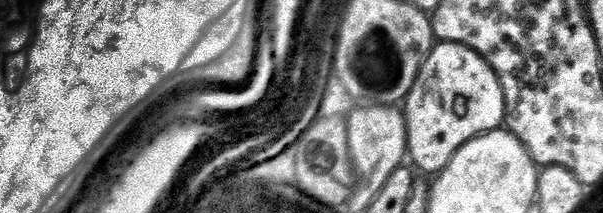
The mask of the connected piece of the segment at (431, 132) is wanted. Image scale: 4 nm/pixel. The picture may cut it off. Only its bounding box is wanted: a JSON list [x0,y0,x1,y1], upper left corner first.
[403,41,505,175]

